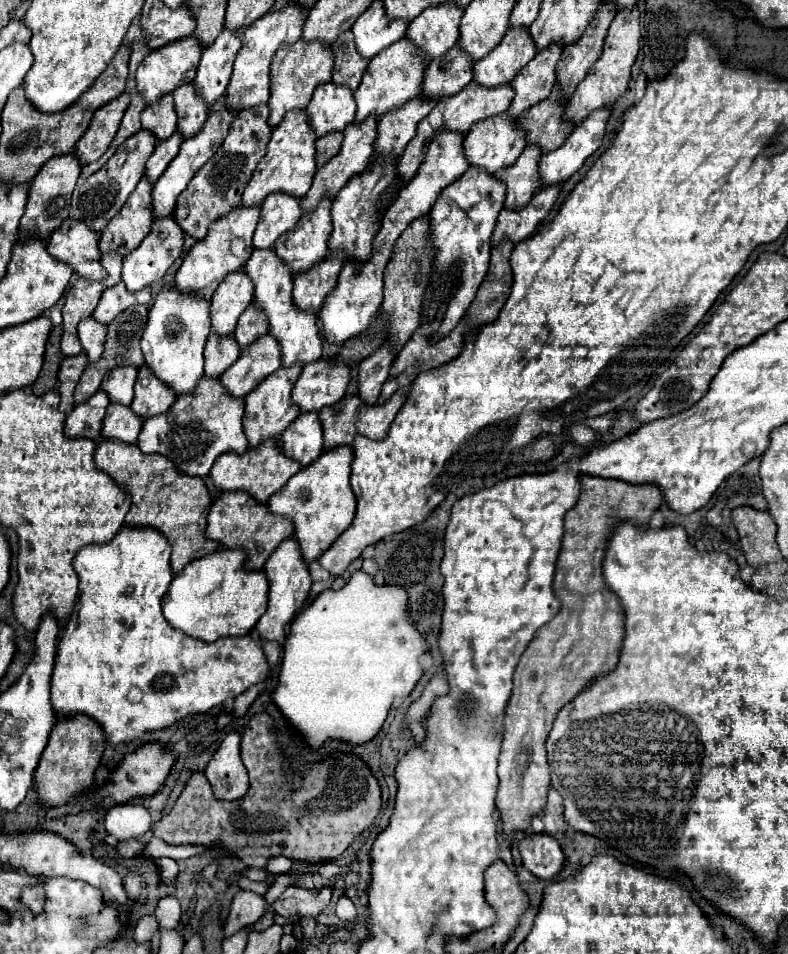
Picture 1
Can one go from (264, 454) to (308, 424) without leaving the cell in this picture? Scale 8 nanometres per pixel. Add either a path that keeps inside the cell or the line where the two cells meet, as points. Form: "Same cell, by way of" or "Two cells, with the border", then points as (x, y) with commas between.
Two cells, with the border (279, 441), (284, 456), (286, 456), (286, 458), (289, 458), (290, 460), (298, 462), (298, 464), (301, 464), (301, 467)

